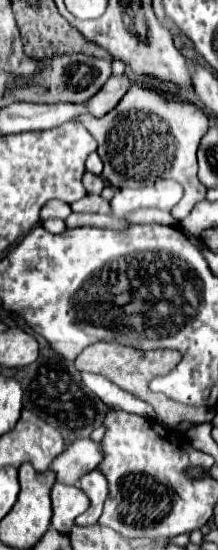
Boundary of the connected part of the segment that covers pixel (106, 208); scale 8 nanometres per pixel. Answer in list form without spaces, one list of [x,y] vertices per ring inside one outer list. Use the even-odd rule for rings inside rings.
[[[86,195],[84,199],[76,201],[70,205],[74,213],[110,213],[110,205],[108,201],[104,201],[100,195]]]

